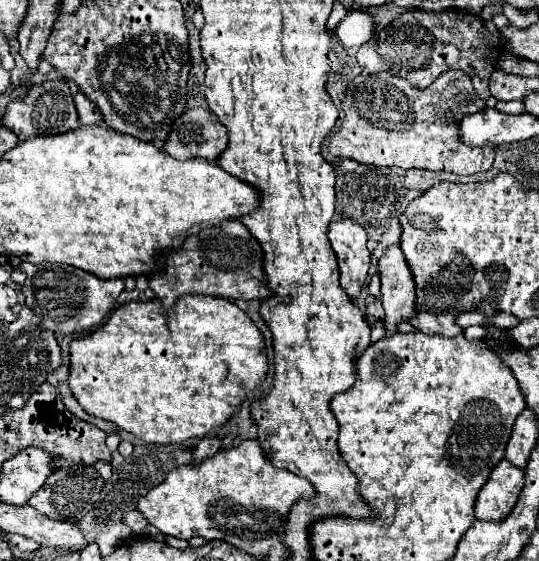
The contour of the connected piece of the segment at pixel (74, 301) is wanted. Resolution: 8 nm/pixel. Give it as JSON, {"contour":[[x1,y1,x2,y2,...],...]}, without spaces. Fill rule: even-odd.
{"contour":[[22,261,18,269,26,273,26,281,22,285,26,305,40,317,44,329,64,335,76,335,78,331,86,331,92,325,100,325,124,289,124,279,106,281,76,267,48,263,32,265,28,261]]}

